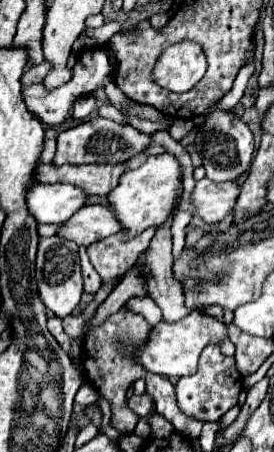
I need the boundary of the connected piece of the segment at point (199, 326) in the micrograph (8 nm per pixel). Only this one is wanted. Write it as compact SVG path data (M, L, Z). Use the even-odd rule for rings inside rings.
M192 310L186 318L178 320L176 324L166 324L166 322L160 322L156 324L152 330L150 330L150 336L148 336L148 344L140 350L134 352L134 356L138 358L138 362L154 372L154 374L162 374L162 376L190 376L196 372L196 366L198 366L198 358L200 358L200 352L208 346L208 344L218 344L222 346L222 342L228 338L228 326L214 318L214 316L208 316L208 314L202 314L198 310Z

